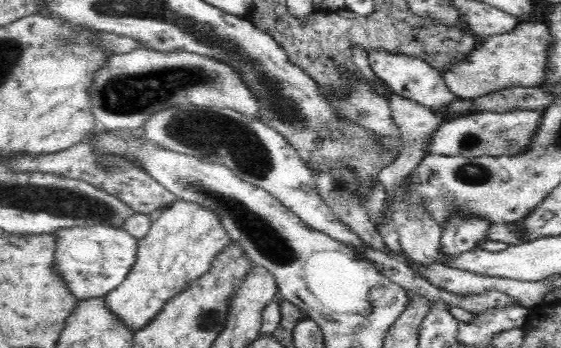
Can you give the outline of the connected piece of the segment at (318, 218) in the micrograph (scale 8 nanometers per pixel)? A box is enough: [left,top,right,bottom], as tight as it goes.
[141,104,518,314]

